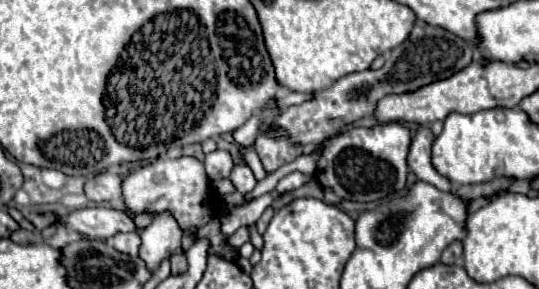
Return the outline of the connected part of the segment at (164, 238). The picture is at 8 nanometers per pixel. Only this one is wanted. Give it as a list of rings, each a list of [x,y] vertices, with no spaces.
[[[155,213],[153,223],[141,231],[141,249],[139,257],[147,263],[151,271],[169,257],[173,251],[179,251],[183,239],[183,229],[171,217],[171,213]]]

